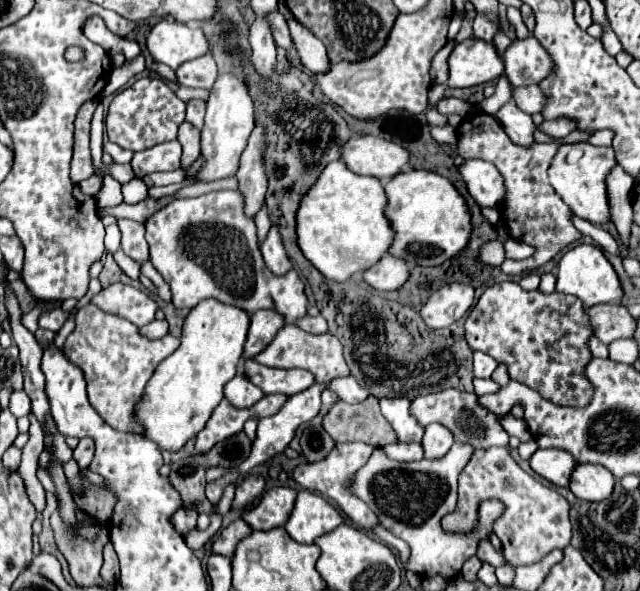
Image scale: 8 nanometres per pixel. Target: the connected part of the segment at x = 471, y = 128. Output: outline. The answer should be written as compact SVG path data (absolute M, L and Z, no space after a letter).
M478 106L472 108L472 112L464 118L464 122L458 128L458 154L462 158L482 158L486 162L492 162L504 178L506 194L500 204L500 214L508 234L514 240L526 242L528 246L536 248L536 252L526 260L504 260L500 268L508 276L530 272L546 264L568 244L584 236L582 232L576 232L572 224L574 214L570 212L570 208L562 202L562 198L554 192L554 188L550 188L548 168L550 160L554 160L554 152L558 152L558 146L554 142L532 144L532 146L514 144L500 126L500 122L494 116L480 112Z

